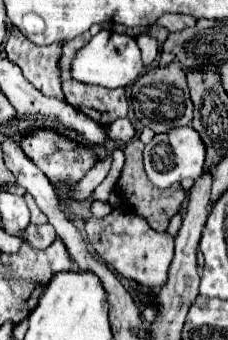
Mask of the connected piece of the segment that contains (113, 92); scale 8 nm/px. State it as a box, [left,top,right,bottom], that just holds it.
[58,35,129,127]

